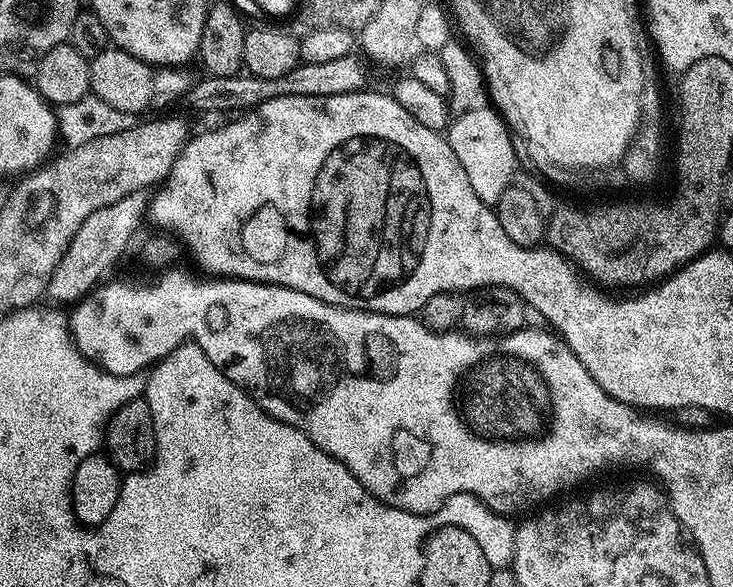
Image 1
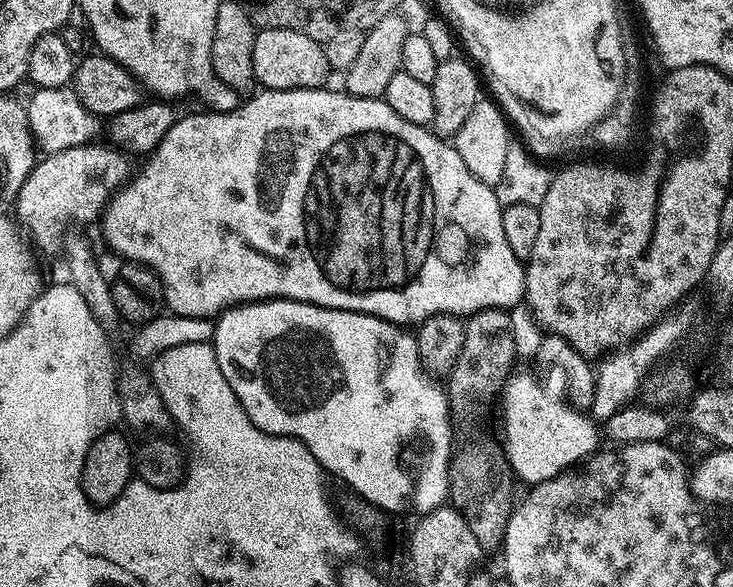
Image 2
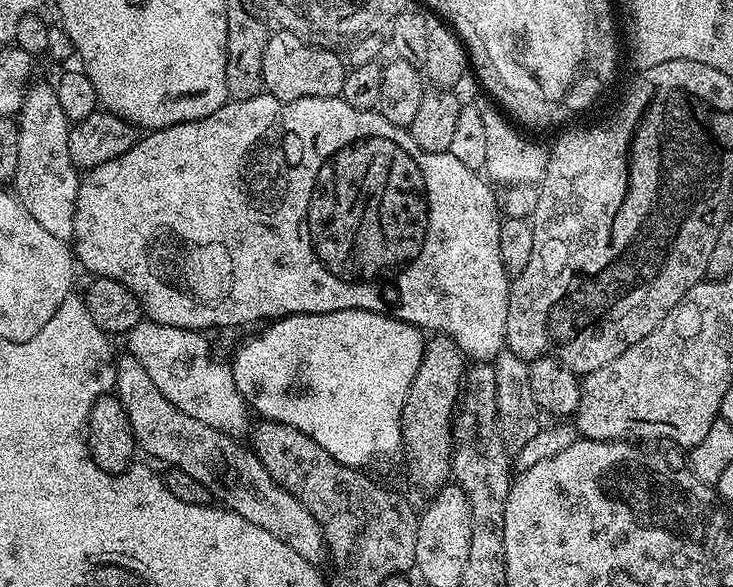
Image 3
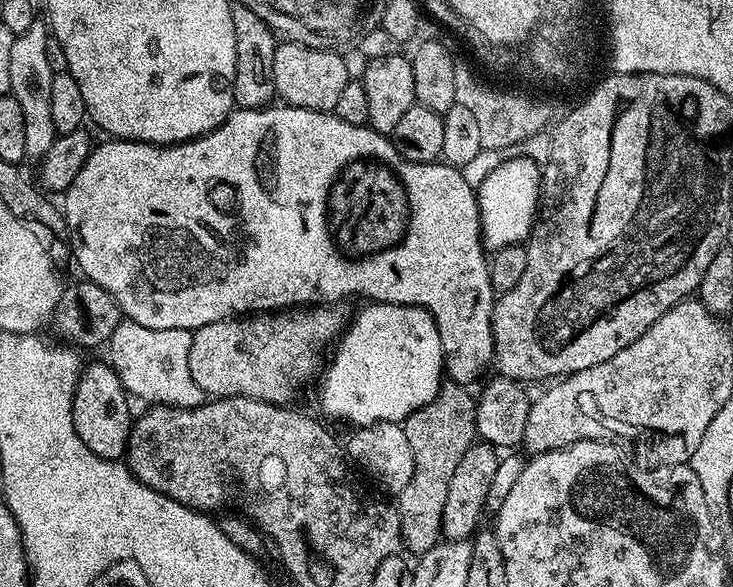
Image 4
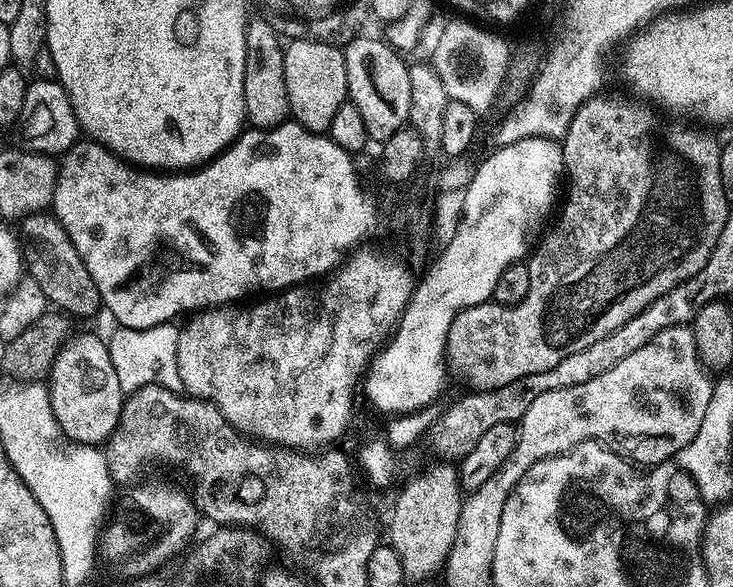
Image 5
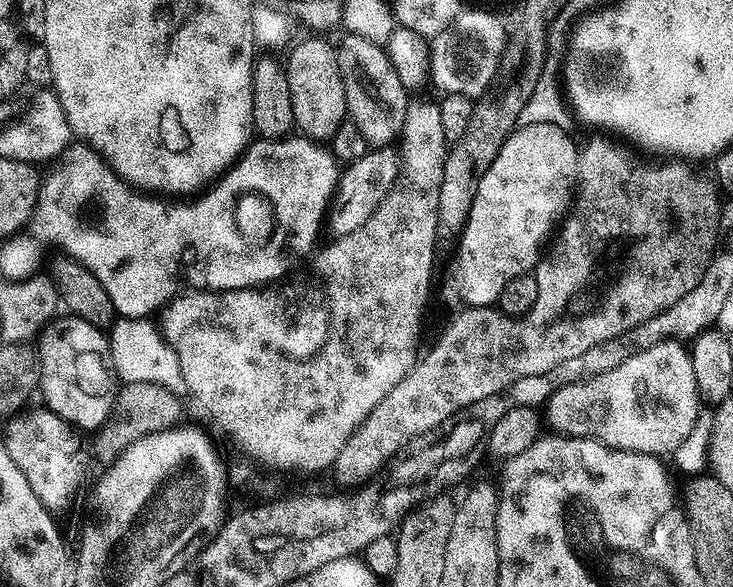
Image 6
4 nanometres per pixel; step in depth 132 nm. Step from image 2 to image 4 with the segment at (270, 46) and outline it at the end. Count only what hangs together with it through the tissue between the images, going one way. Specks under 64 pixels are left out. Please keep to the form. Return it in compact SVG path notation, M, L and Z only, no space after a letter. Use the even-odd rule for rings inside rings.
M277 43L274 54L274 86L276 96L289 108L305 108L315 112L332 112L338 106L338 98L348 85L350 73L348 64L336 52L327 52L324 48L307 48L304 44Z

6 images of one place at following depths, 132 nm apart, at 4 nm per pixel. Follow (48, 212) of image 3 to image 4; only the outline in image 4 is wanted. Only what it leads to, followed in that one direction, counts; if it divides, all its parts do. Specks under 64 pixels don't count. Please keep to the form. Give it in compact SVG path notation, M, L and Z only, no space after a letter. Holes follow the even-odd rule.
M34 22L28 30L13 39L10 48L10 95L16 99L18 106L22 106L22 118L26 122L26 153L29 157L36 156L36 158L43 158L58 137L50 114L54 73L46 54L49 37L49 29L43 23Z

